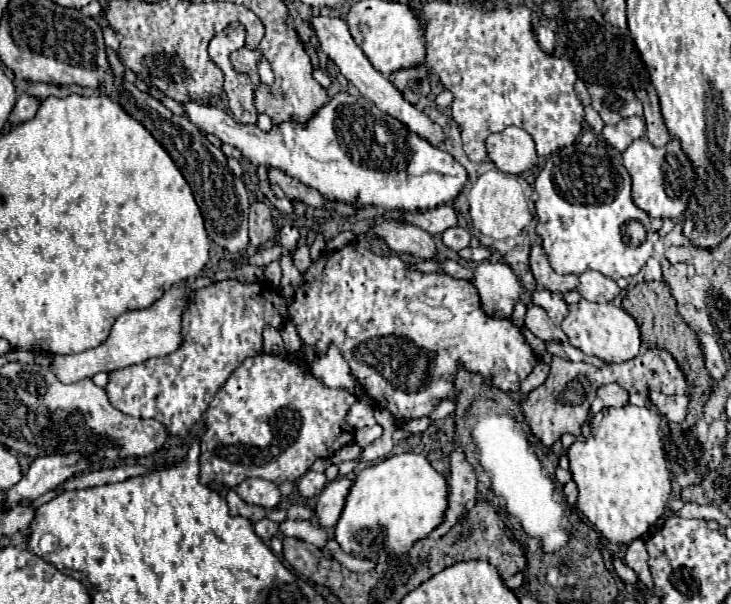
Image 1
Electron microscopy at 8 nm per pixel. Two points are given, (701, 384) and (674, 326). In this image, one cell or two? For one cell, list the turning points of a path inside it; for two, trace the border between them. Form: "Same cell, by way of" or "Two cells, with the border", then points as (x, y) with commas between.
Same cell, by way of (689, 351)

